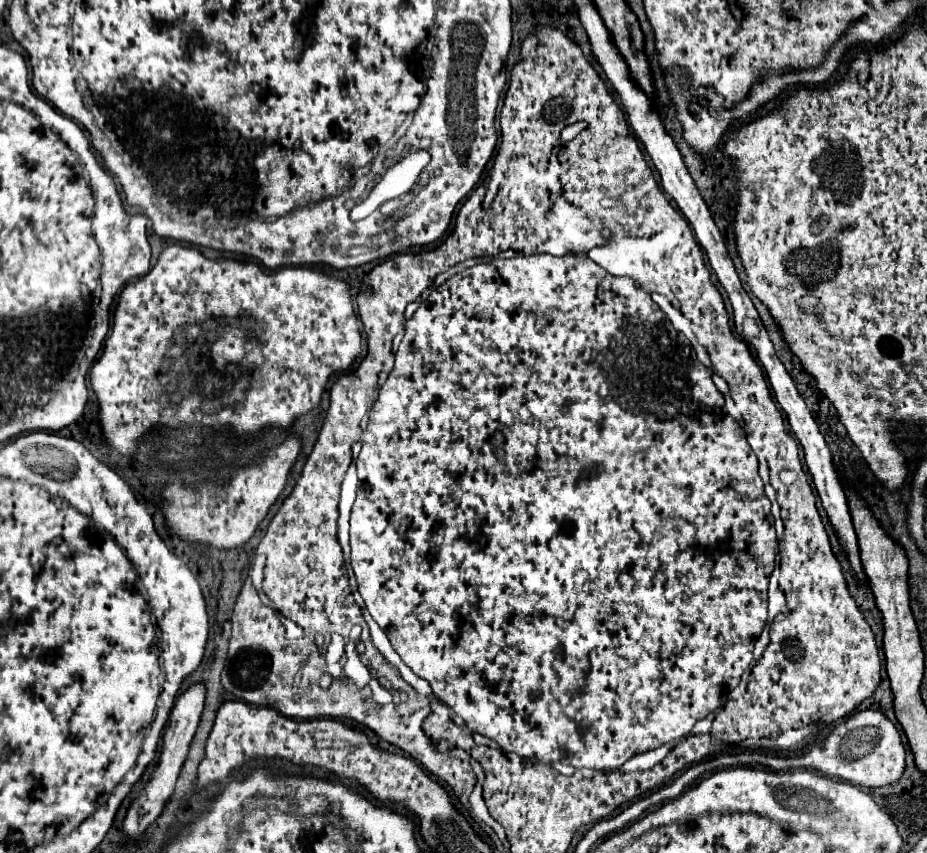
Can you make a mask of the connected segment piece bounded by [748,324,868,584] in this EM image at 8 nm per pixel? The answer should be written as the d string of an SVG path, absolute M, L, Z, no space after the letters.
M760 324L760 334L754 336L754 338L748 338L748 344L756 350L758 360L760 360L760 364L762 364L766 376L768 376L768 382L770 382L770 386L772 386L772 390L774 390L774 396L776 396L778 404L782 406L782 410L784 410L784 414L786 414L786 418L788 418L788 422L790 422L790 428L792 428L796 440L800 442L802 450L804 450L804 462L806 462L806 466L808 466L808 472L810 472L812 482L814 482L814 486L816 486L816 492L818 492L818 496L820 496L822 508L824 508L824 512L826 512L830 524L832 524L834 530L836 530L836 536L838 536L840 546L842 546L844 552L846 552L846 558L848 558L848 562L850 562L850 568L852 568L854 576L856 576L862 584L866 584L868 580L866 580L864 568L862 568L862 564L860 564L860 552L858 552L856 532L854 532L854 526L852 526L852 520L850 520L850 512L848 512L848 504L846 504L846 496L844 496L842 484L840 484L838 474L836 474L834 464L832 464L830 448L828 448L828 444L826 444L826 440L824 440L824 436L822 436L822 432L820 432L820 428L818 428L818 424L816 424L812 412L810 412L810 408L806 406L806 402L804 402L802 396L798 394L796 384L792 382L792 378L790 378L790 374L786 372L784 364L778 360L778 356L776 356L776 352L774 352L774 346L772 346L772 342L770 342L770 338L768 338L768 332L764 330L762 324Z

